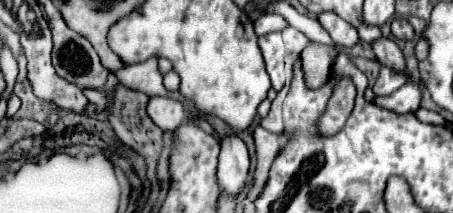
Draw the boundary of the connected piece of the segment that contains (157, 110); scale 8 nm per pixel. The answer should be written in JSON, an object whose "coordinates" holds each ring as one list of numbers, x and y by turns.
{"coordinates":[[166,96,150,98,146,112,150,120,158,124,162,130,176,130,186,120,184,104,180,100,166,98]]}

